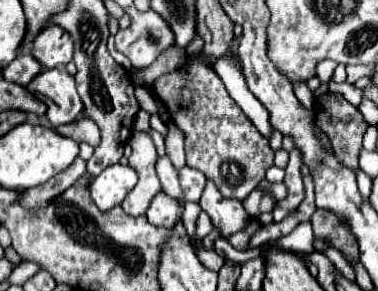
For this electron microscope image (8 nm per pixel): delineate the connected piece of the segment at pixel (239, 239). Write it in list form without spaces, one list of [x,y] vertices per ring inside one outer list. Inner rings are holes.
[[[251,221],[251,223],[249,223],[249,227],[247,227],[245,231],[241,231],[241,233],[235,233],[233,237],[229,237],[229,243],[231,243],[233,247],[237,247],[239,251],[243,251],[243,249],[245,249],[245,245],[249,243],[251,235],[253,235],[257,229],[259,229],[259,223],[257,223],[257,221]]]

